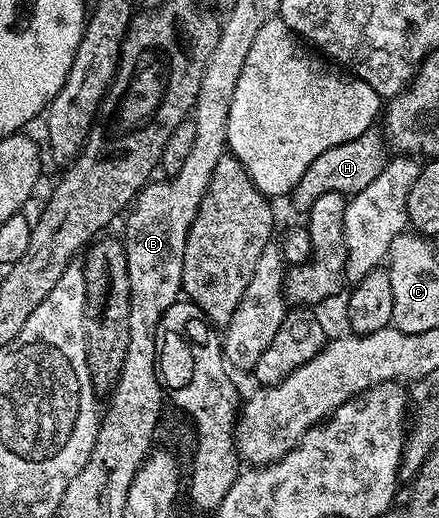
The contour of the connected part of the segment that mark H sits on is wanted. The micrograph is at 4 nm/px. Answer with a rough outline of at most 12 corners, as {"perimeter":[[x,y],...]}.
{"perimeter":[[378,126],[325,149],[289,202],[306,213],[324,193],[356,195],[389,158]]}

